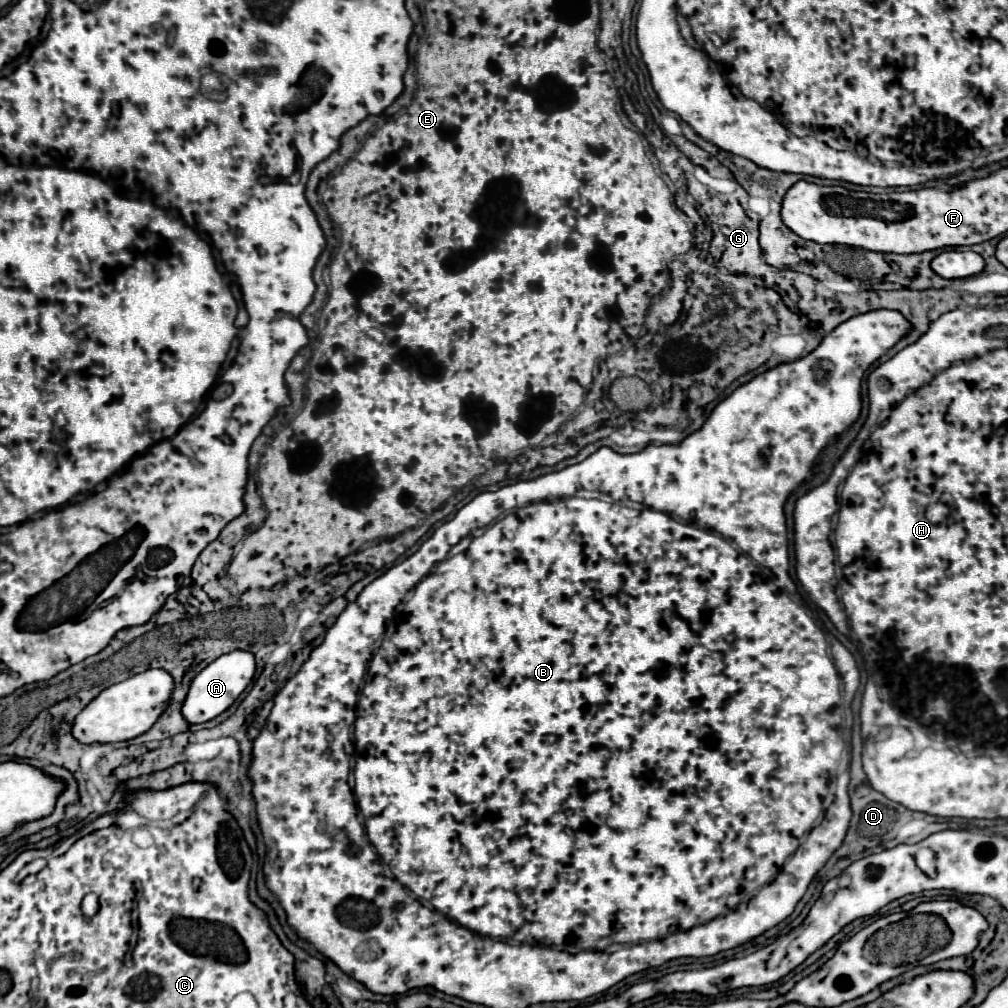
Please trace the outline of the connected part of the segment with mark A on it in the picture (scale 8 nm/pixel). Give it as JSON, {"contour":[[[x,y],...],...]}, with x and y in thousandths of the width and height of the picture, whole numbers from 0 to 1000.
{"contour":[[[233,645],[233,647],[227,647],[227,649],[217,651],[215,655],[211,655],[203,665],[199,665],[191,673],[191,677],[188,681],[188,687],[186,687],[186,692],[182,696],[182,702],[180,702],[182,712],[188,718],[201,718],[201,716],[207,716],[207,714],[215,712],[247,681],[251,669],[253,669],[253,653],[251,653],[249,647]]]}

